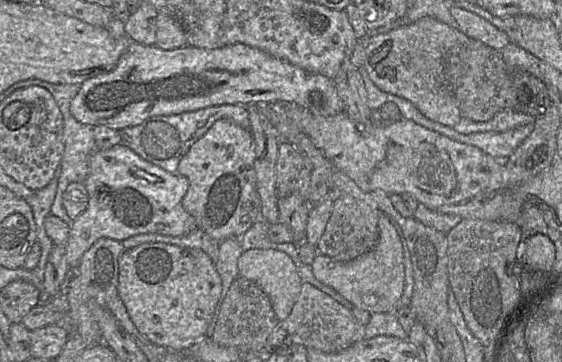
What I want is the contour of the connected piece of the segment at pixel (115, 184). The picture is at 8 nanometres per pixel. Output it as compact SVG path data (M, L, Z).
M122 144L91 155L89 174L83 184L88 192L88 206L73 221L65 245L70 269L76 269L83 254L101 237L121 242L145 233L179 237L197 229L195 219L182 206L188 180L143 160Z

